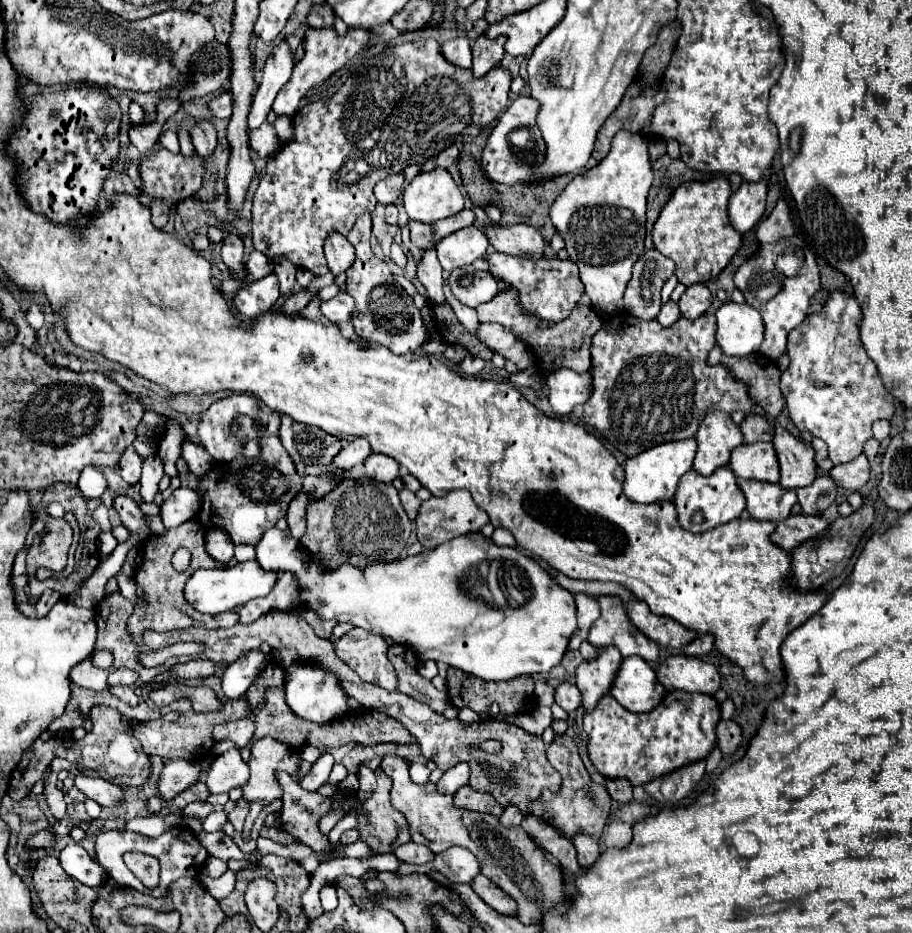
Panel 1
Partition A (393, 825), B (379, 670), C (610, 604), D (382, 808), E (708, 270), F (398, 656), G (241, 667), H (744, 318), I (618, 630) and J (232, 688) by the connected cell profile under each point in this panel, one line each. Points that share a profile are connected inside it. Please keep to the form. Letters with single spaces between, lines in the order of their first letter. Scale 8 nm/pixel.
A D
B
C I
E
F
G J
H

